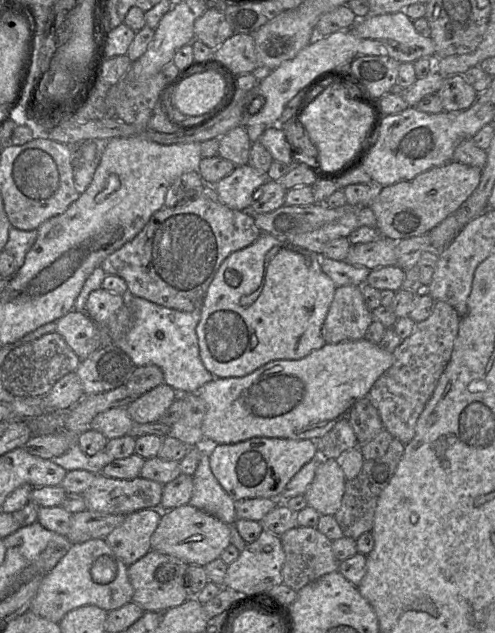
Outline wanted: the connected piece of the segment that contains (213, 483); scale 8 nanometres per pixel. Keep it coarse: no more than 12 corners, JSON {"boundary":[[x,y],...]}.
{"boundary":[[207,445],[192,476],[189,505],[228,525],[237,520],[235,501],[214,477]]}

